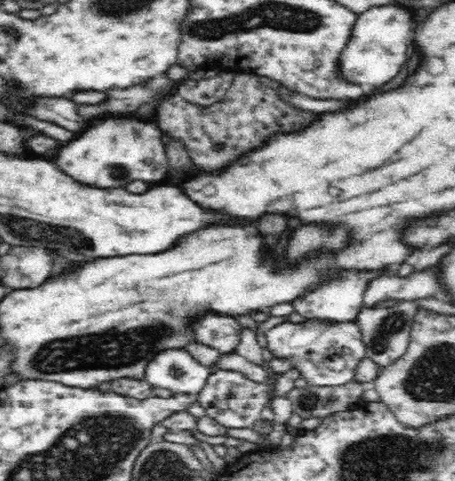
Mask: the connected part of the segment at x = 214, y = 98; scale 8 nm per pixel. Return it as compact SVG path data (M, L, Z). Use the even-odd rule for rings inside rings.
M218 72L214 77L204 80L191 80L185 78L176 84L174 93L178 94L184 101L198 106L210 106L216 102L222 101L227 96L227 90L230 88L233 76L239 74L234 72Z

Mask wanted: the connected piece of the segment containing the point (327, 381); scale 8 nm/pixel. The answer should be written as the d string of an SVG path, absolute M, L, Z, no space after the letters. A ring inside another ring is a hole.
M306 320L302 324L284 321L266 331L265 336L267 348L273 356L288 359L292 366L298 367L302 371L301 383L308 385L340 386L348 384L354 378L358 363L367 357L365 342L354 322L338 322L332 325L330 322L318 322L317 320Z

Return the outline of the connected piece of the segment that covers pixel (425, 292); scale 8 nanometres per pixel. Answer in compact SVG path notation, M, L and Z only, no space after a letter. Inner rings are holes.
M434 270L422 274L412 274L408 278L390 278L378 276L368 284L363 294L363 306L366 309L388 307L398 301L412 301L416 298L430 298L438 294L434 280Z

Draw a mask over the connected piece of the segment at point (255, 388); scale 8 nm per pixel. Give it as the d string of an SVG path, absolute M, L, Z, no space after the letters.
M217 370L211 373L196 400L204 407L205 415L226 428L252 428L260 420L267 401L273 398L272 387L266 383L248 380L235 370Z

